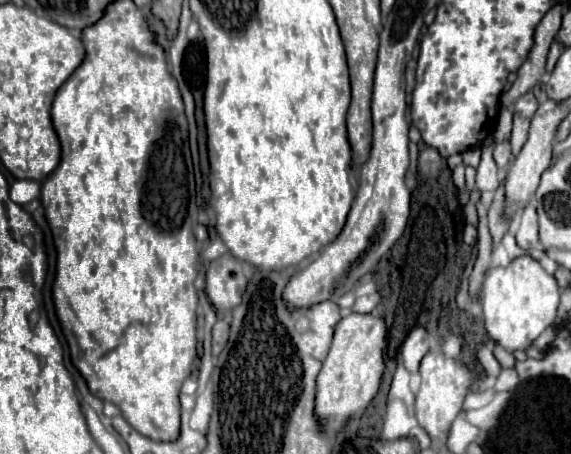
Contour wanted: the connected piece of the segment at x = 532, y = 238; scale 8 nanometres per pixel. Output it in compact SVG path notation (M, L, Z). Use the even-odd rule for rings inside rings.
M528 204L522 210L520 226L516 232L516 242L524 250L532 250L538 246L538 218L536 218L536 208L532 204Z

